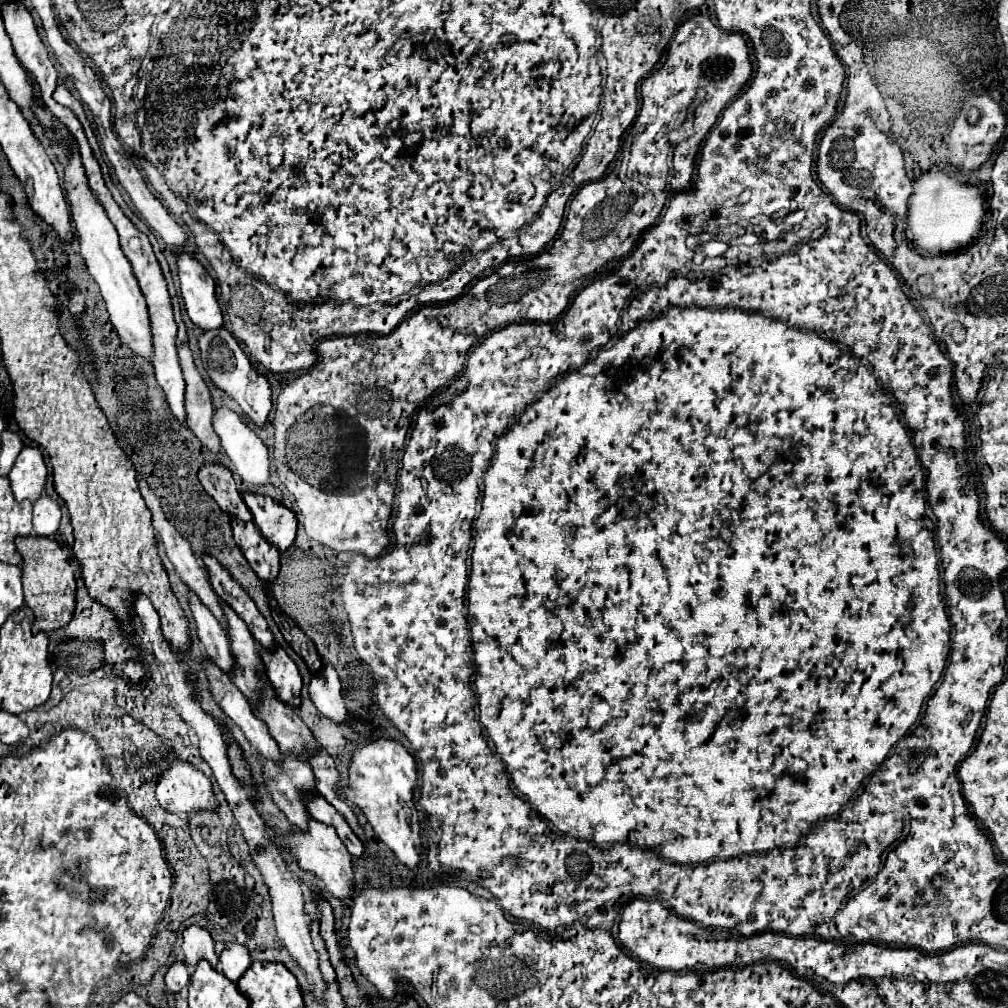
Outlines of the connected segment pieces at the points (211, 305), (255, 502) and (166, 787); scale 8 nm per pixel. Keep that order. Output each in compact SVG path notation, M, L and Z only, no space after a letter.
M177 253L177 271L191 321L203 331L219 329L223 325L223 315L215 299L215 281L205 271L203 263L191 253Z
M245 493L243 501L247 503L259 531L269 543L273 543L277 549L283 551L295 541L297 519L293 511L289 511L279 501L265 495Z
M175 757L165 761L165 773L157 783L159 805L175 815L189 815L193 811L217 811L219 801L211 789L211 781L191 763Z

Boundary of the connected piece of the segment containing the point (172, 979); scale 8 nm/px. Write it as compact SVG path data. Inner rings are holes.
M175 963L165 975L165 983L167 983L167 989L171 993L179 993L183 987L187 987L187 983L189 983L187 965L185 963Z

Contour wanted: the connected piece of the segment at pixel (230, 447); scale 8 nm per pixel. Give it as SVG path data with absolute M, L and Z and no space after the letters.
M227 407L215 409L213 429L221 439L221 449L229 455L243 481L255 485L269 481L267 447L235 411Z

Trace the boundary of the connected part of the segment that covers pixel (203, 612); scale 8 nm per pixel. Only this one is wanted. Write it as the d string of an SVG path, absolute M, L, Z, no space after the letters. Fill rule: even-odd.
M187 591L189 607L193 611L193 619L197 625L197 637L205 645L207 655L225 671L229 673L233 667L233 655L229 651L229 637L227 631L213 619L213 613L193 595L193 591Z

